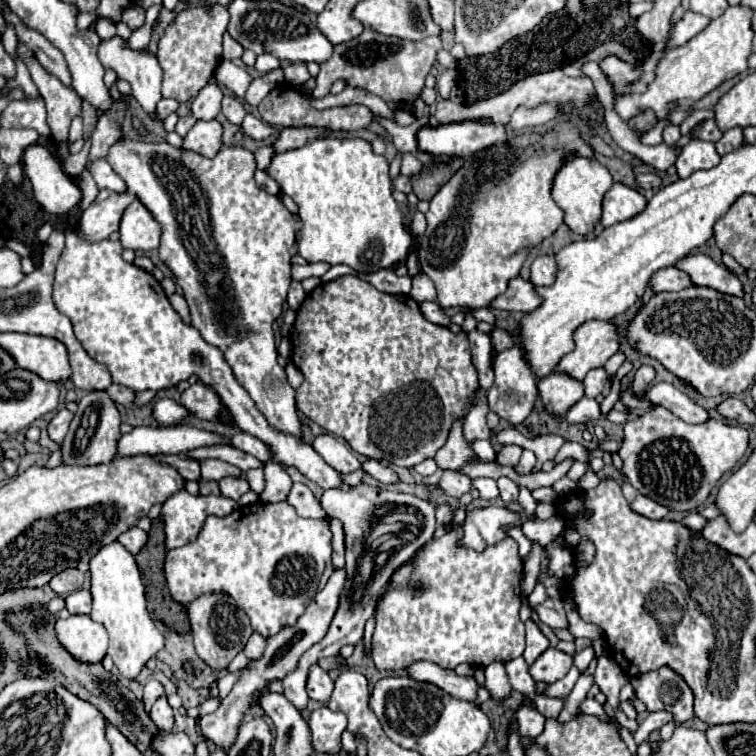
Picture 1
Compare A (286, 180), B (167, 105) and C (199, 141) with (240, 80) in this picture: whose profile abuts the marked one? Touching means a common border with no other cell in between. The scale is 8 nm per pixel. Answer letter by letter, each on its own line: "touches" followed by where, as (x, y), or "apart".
A: apart
B: apart
C: apart

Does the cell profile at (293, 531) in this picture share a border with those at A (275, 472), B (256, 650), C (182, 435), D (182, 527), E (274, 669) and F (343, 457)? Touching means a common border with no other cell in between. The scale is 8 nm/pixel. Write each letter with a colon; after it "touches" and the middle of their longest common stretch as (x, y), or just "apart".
A: touches (271, 502)
B: touches (260, 634)
C: apart
D: touches (201, 527)
E: touches (304, 610)
F: apart

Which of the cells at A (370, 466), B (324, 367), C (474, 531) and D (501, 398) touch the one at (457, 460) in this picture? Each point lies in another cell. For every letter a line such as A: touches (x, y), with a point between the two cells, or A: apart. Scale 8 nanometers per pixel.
A: apart
B: touches (447, 437)
C: apart
D: apart

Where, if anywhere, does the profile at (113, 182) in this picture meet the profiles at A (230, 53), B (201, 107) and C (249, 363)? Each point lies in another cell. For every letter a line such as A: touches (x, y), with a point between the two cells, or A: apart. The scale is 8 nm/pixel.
A: apart
B: apart
C: touches (117, 173)

